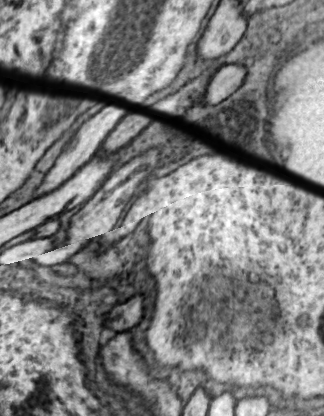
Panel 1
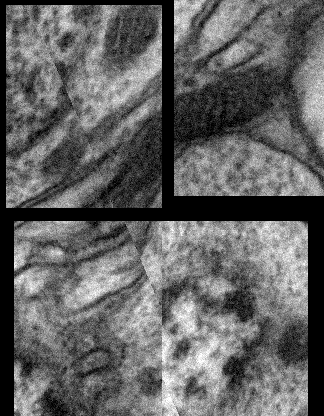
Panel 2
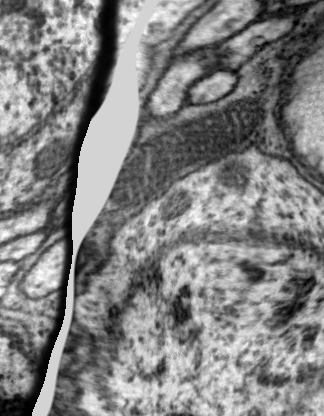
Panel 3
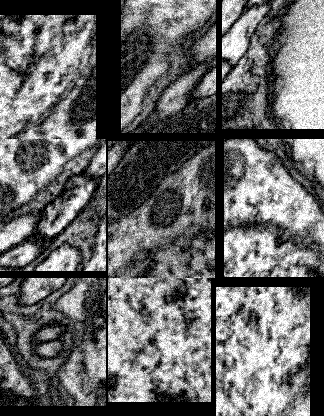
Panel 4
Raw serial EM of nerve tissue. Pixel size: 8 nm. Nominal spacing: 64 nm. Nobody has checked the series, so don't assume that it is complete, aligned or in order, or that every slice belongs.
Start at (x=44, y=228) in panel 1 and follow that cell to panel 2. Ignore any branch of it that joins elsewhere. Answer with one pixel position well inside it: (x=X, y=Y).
(x=53, y=255)

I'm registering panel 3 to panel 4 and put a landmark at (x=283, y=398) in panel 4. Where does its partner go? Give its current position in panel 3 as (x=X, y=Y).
(x=302, y=397)

